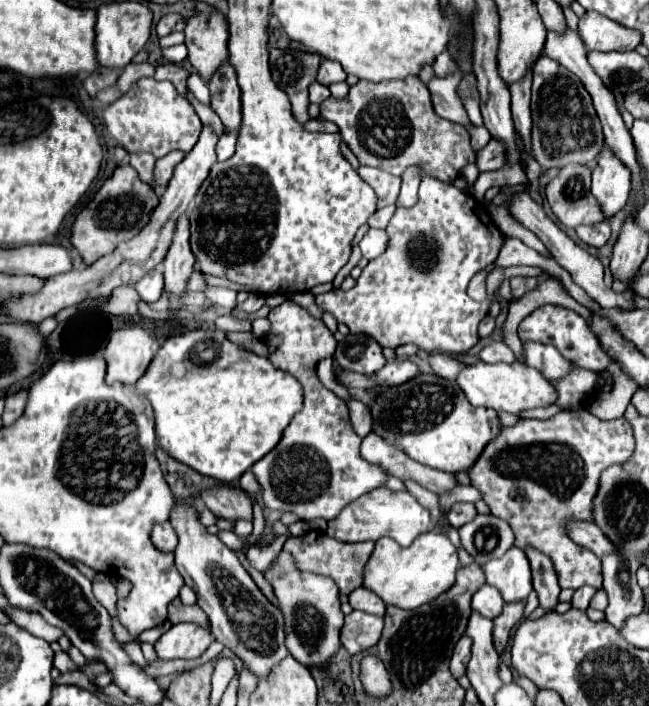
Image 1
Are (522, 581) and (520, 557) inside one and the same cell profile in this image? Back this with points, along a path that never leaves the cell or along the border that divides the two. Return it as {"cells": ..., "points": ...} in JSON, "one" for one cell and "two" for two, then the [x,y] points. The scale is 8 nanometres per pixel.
{"cells":"one","points":[[520,569]]}

